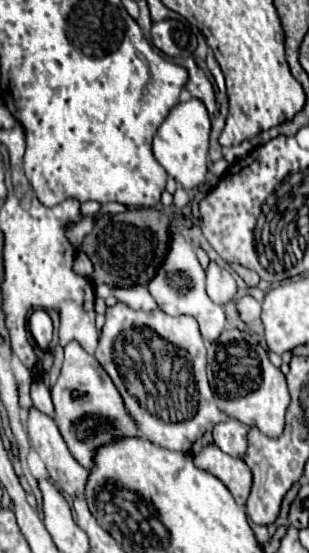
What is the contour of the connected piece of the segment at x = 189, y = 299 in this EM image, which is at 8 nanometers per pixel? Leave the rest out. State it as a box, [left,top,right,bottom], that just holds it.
[148,226,226,342]

